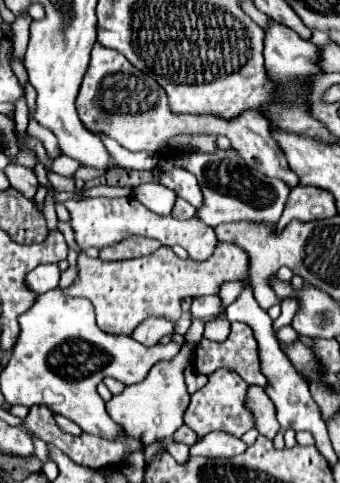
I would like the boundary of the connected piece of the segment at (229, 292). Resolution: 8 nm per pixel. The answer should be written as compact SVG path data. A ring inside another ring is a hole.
M226 281L226 285L222 285L222 289L218 291L218 297L220 297L220 301L222 301L220 317L224 317L226 307L240 295L240 291L242 291L242 283L240 283L240 281Z

